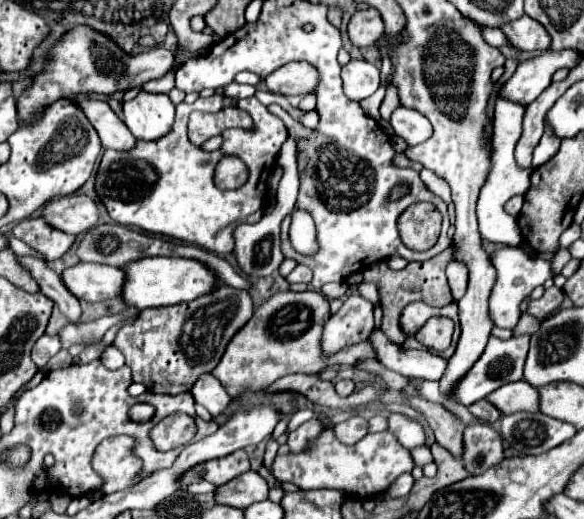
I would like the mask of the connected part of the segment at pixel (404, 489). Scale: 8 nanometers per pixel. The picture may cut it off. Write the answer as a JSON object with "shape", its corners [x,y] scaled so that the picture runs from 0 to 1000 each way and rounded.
{"shape":[[[690,913],[687,921],[680,921],[670,936],[666,936],[666,944],[663,944],[663,952],[666,956],[673,956],[673,960],[690,960],[690,956],[697,956],[700,952],[700,944],[704,944],[704,936],[707,936],[707,917],[704,913]]]}

